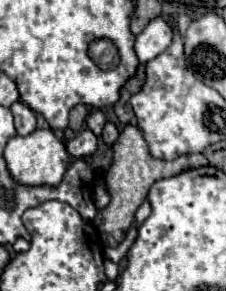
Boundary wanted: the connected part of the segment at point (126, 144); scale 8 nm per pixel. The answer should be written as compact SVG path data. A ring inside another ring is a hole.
M126 125L126 129L120 133L120 137L116 139L116 143L112 145L112 165L106 171L106 189L110 195L110 203L100 211L100 233L104 233L112 243L110 245L118 245L124 239L124 233L130 229L132 221L134 221L134 213L140 207L140 203L146 199L148 189L154 181L164 179L164 177L174 177L186 169L198 169L208 165L208 159L198 153L198 155L184 155L178 157L176 161L160 161L154 159L148 153L148 145L140 133L138 127L134 125Z

